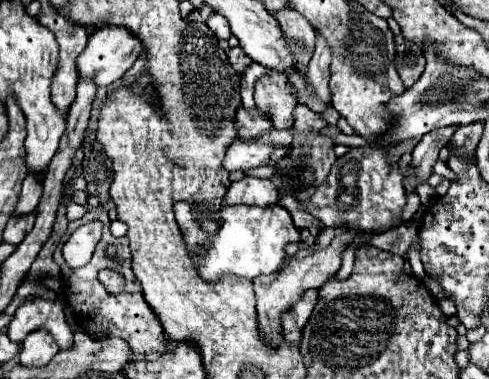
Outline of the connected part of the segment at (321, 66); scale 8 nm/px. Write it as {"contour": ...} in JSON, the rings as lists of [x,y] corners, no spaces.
{"contour":[[[316,36],[316,50],[308,64],[306,78],[308,78],[308,84],[314,90],[316,98],[324,104],[330,104],[330,100],[332,100],[332,94],[328,88],[328,80],[330,80],[328,68],[330,68],[330,48],[326,46],[322,36]]]}

